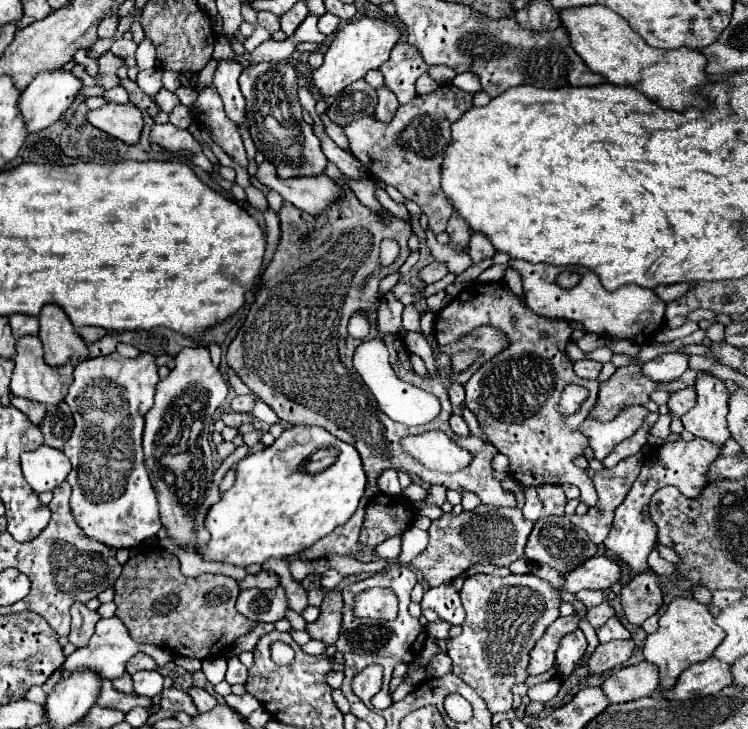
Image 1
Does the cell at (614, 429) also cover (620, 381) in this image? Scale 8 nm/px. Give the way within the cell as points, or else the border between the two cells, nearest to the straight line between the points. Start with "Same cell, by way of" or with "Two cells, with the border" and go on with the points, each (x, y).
Two cells, with the border (590, 417), (598, 421), (606, 422), (615, 418), (615, 416), (623, 412), (623, 410), (626, 407), (643, 405)

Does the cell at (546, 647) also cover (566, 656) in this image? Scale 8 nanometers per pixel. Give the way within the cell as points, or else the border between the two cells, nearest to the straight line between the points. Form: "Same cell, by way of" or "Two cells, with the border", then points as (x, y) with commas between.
Two cells, with the border (556, 663), (556, 651), (558, 650), (560, 641), (563, 639), (563, 636), (570, 634), (573, 630), (576, 630), (578, 627)

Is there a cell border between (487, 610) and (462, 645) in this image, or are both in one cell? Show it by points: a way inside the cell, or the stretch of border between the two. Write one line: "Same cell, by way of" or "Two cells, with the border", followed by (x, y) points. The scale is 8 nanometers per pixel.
Same cell, by way of (491, 638), (474, 639)

